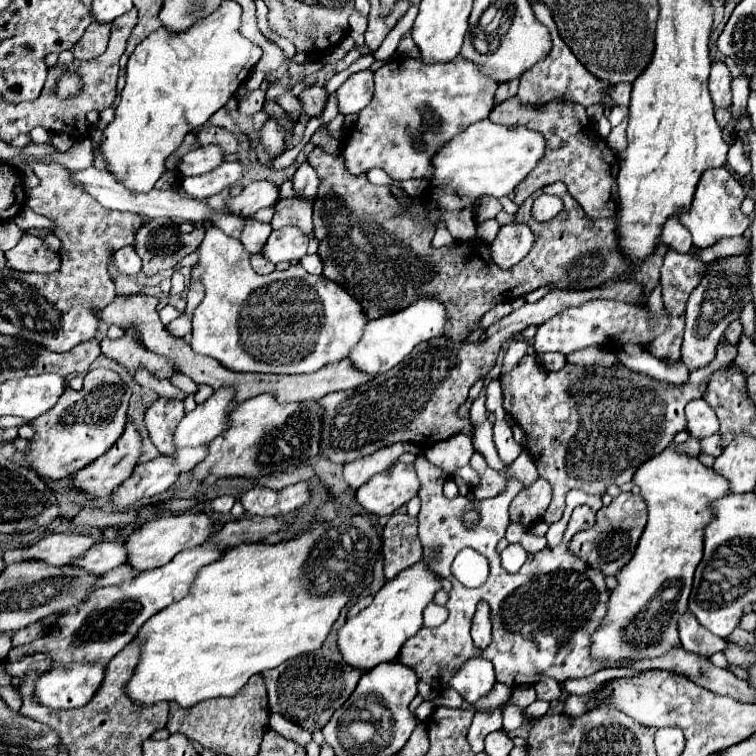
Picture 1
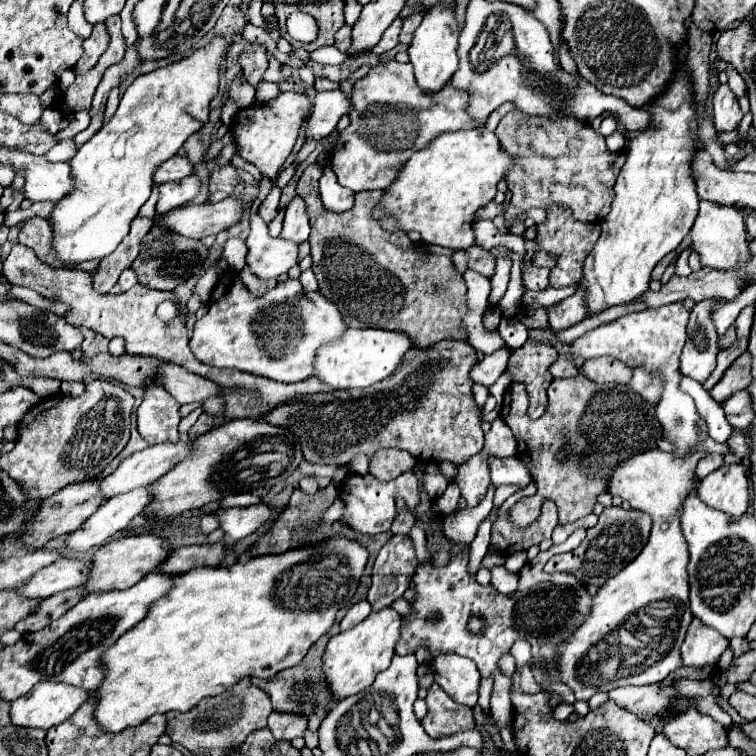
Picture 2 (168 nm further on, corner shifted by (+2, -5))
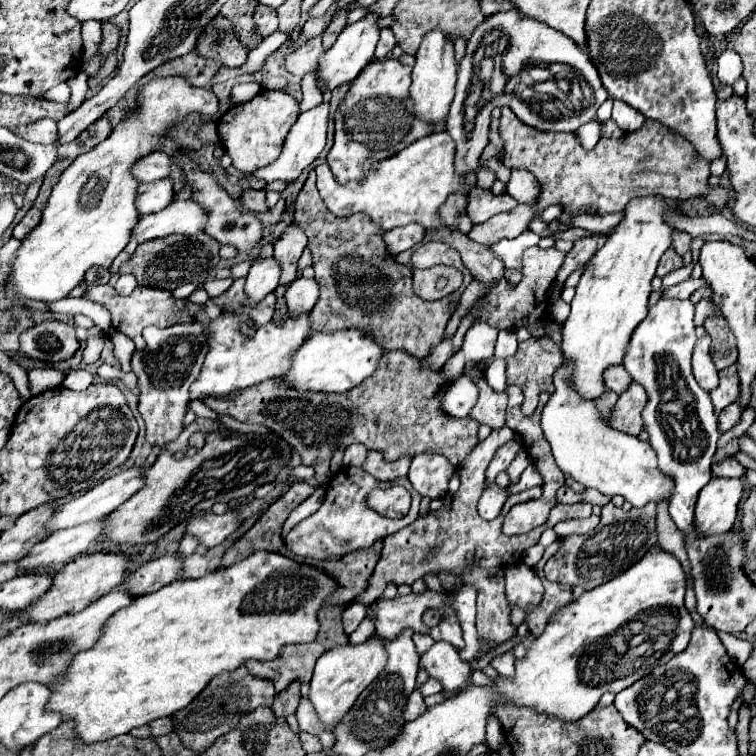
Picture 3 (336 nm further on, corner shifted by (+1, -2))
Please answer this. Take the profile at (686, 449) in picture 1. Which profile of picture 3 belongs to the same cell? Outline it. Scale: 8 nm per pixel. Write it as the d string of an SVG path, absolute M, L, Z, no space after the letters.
M736 458L718 460L718 462L712 462L712 474L714 476L724 476L724 478L742 478L744 476L744 466Z

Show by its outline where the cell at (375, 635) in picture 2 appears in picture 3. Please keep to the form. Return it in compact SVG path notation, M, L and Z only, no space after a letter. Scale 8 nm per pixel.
M376 634L368 638L364 644L348 642L344 646L330 648L318 658L314 676L310 680L310 702L314 704L314 710L318 712L326 730L330 730L334 724L340 722L340 718L344 716L344 712L348 712L348 708L352 708L360 692L384 670L386 660L388 660L386 644Z

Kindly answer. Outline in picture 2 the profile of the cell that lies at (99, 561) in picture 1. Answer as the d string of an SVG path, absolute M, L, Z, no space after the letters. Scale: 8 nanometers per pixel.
M59 557L51 565L37 571L33 577L29 577L21 587L19 593L25 599L45 599L59 591L79 587L87 579L89 565L83 565L81 561Z

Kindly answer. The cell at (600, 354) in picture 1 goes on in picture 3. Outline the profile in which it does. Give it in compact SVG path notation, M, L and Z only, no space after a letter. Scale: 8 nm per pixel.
M614 366L614 368L606 368L604 370L604 384L616 394L622 394L628 388L630 382L632 382L632 378L626 376L626 368L624 366Z

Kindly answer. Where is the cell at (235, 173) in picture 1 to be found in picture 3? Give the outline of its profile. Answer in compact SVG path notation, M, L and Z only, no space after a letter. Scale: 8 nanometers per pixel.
M164 178L164 180L156 180L152 184L140 184L138 188L138 212L140 214L150 214L150 212L160 212L164 210L172 200L174 200L174 180L172 178Z

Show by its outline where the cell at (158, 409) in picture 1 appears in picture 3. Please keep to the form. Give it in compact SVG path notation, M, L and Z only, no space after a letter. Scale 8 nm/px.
M174 324L170 328L148 326L144 330L146 348L134 352L132 370L138 376L138 410L146 424L146 440L156 448L166 448L168 442L180 436L184 430L182 420L188 410L190 384L198 378L206 346L206 330L198 324Z

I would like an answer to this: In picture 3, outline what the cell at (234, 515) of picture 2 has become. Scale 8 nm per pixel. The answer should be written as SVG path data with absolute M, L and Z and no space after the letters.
M228 510L222 516L216 516L212 512L208 514L198 514L190 520L186 534L192 534L200 540L200 544L204 544L206 548L212 548L220 542L224 542L232 532L236 532L240 528L242 520L238 518L236 510Z

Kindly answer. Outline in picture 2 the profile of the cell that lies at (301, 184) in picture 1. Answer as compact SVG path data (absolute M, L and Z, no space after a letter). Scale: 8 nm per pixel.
M293 199L291 205L285 209L285 221L283 221L283 231L279 235L281 239L293 241L301 245L303 241L309 239L309 223L307 223L307 211L303 199Z

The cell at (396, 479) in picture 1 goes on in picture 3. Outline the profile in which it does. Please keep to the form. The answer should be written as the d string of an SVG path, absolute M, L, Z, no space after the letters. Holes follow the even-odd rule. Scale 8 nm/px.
M342 468L332 478L320 510L314 512L312 516L308 516L306 520L302 520L300 524L296 524L288 532L286 548L292 550L298 556L312 556L312 558L318 558L318 560L334 560L334 558L340 558L340 556L352 552L352 550L368 548L378 538L386 538L388 534L394 534L400 528L404 528L410 522L414 522L418 518L420 500L422 500L422 496L412 488L408 478L398 478L394 482L380 482L372 474L364 472L362 468ZM390 486L404 486L412 494L412 506L410 506L408 514L402 516L402 518L380 516L378 512L374 512L366 504L366 496L372 490L376 490L376 488L390 488Z

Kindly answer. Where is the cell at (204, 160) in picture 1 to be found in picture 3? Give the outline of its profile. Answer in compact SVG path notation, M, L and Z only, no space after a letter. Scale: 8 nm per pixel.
M152 152L146 158L142 158L136 166L134 166L134 176L142 182L156 182L160 178L170 176L170 168L172 168L174 160L170 154L166 152Z

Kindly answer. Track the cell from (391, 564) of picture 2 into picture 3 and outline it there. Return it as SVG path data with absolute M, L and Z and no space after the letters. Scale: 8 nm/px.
M366 616L362 622L360 622L360 626L350 634L350 640L354 642L354 644L360 644L360 642L364 642L368 636L372 636L376 630L374 630L374 618L372 616Z

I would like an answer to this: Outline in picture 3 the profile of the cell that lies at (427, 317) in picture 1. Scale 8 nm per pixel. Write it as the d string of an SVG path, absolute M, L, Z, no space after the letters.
M362 330L316 332L294 354L292 368L284 376L284 380L298 390L346 392L364 382L368 376L372 376L382 356L384 356L384 346L376 344L376 340L372 340L372 336L368 336Z

